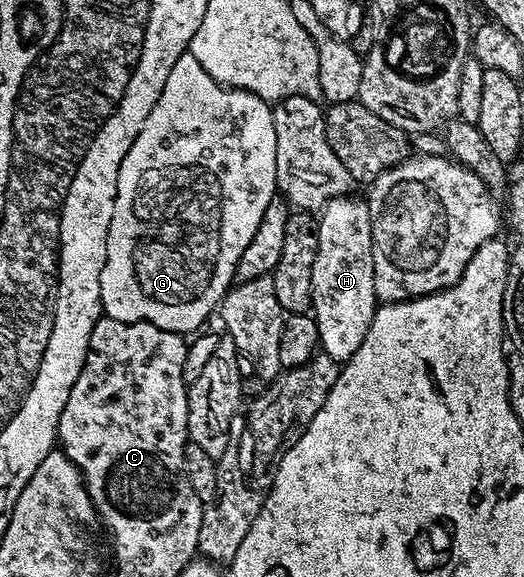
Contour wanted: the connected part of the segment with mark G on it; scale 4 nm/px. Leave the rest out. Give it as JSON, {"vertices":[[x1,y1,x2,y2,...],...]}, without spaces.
{"vertices":[[189,53,180,56,176,65,172,65,172,73,168,73,168,81,164,81,164,89,152,105,152,113,148,113,148,121,144,121,144,129,132,141,132,149,124,157,118,174,116,185,116,205,112,213,112,225,106,238,106,260,100,273,100,297,105,318,124,321,125,323,151,323,165,331,175,331,185,336,186,331,197,332,202,322,210,314,219,310,227,291,235,282,234,274,238,268,244,249,255,235,260,221,264,217,264,209,276,198,278,182,276,181,276,129,274,128,274,112,263,100,254,98,244,91,235,91,233,87,223,87,192,57]]}

